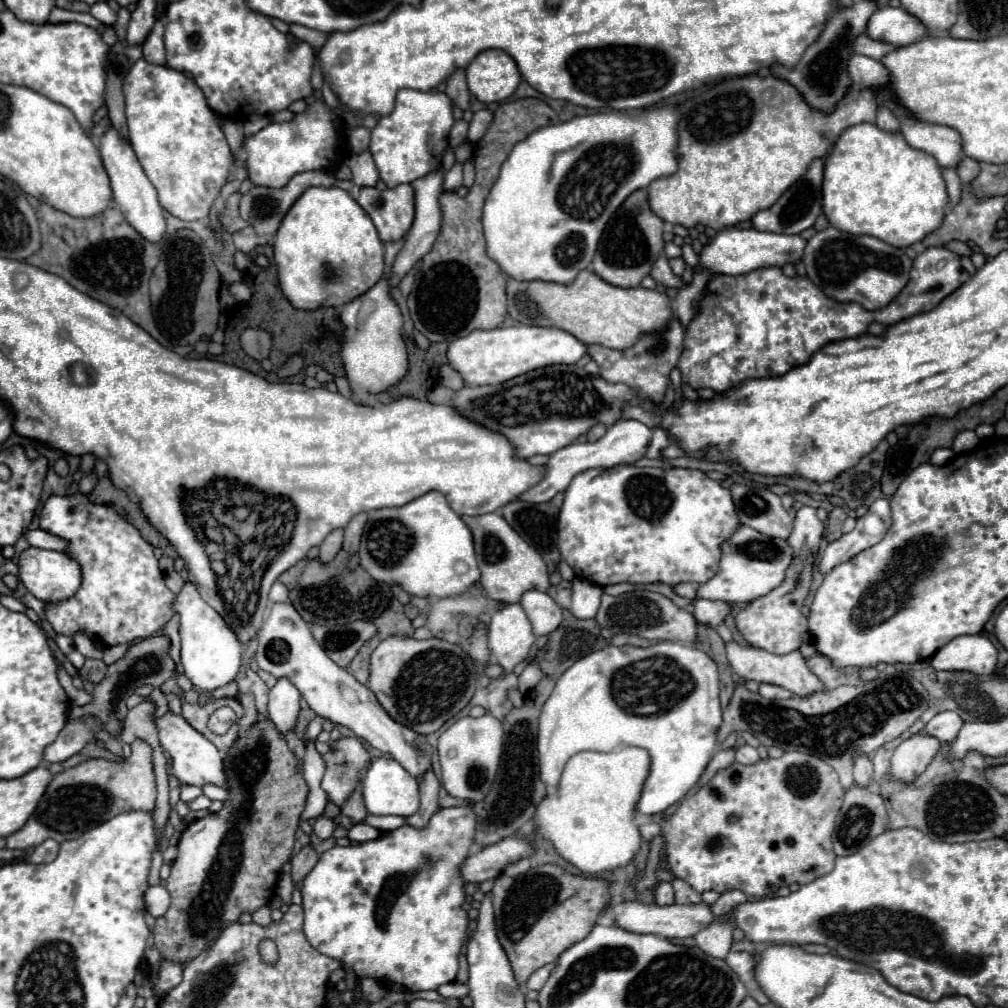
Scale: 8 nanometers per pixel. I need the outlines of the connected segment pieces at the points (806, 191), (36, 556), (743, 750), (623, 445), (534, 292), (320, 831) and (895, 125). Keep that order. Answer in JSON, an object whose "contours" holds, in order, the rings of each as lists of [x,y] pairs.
{"contours":[[[[818,157],[810,163],[808,171],[766,211],[760,211],[754,215],[752,223],[758,231],[772,231],[772,233],[802,233],[804,229],[812,227],[816,217],[822,213],[822,179],[824,179],[824,159]]],[[[28,547],[20,553],[18,557],[18,575],[20,581],[24,583],[24,587],[38,597],[40,601],[62,601],[68,599],[76,593],[76,589],[80,587],[82,575],[80,575],[80,567],[76,561],[72,561],[66,553],[60,551],[48,551],[48,549],[36,549],[36,547]]],[[[740,745],[736,747],[736,761],[742,763],[742,765],[752,765],[756,763],[760,757],[758,757],[758,751],[750,745]]],[[[618,419],[614,425],[608,427],[604,437],[600,437],[598,441],[592,441],[592,443],[590,441],[586,441],[586,443],[572,443],[572,445],[552,453],[550,461],[546,463],[546,467],[548,467],[546,477],[538,485],[528,489],[524,495],[520,495],[520,499],[522,501],[530,501],[530,503],[550,501],[556,493],[566,491],[570,481],[578,473],[582,473],[582,471],[588,471],[588,469],[594,469],[594,467],[610,469],[610,467],[616,467],[616,465],[636,463],[636,461],[640,461],[646,455],[646,449],[650,445],[650,435],[652,435],[652,429],[646,427],[644,423],[640,423],[636,419]]],[[[580,271],[570,285],[560,283],[520,283],[512,277],[506,277],[508,293],[508,313],[512,319],[524,325],[540,327],[558,327],[572,333],[586,345],[598,343],[610,349],[628,349],[640,335],[660,331],[672,319],[668,307],[668,295],[644,287],[616,287],[604,283],[594,271]]],[[[320,815],[320,817],[316,817],[314,819],[314,833],[318,835],[318,837],[322,837],[322,839],[328,839],[332,833],[334,833],[334,829],[336,829],[336,823],[334,823],[334,819],[328,819],[328,817],[324,817],[324,815]]],[[[880,105],[878,107],[878,111],[876,111],[876,125],[880,127],[880,129],[884,129],[884,131],[900,131],[900,121],[892,115],[892,111],[888,109],[888,107],[884,107],[884,105]]]]}

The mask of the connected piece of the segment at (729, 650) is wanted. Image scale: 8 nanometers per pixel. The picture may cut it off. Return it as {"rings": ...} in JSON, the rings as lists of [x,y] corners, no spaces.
{"rings":[[[730,641],[730,643],[726,643],[726,657],[728,657],[728,663],[734,669],[734,673],[744,681],[780,685],[780,687],[792,691],[798,697],[826,689],[820,683],[820,679],[806,667],[806,661],[800,655],[800,651],[792,651],[792,653],[786,653],[786,655],[774,655],[774,653],[768,653],[768,651],[758,649],[758,647],[744,647],[736,641]]]}

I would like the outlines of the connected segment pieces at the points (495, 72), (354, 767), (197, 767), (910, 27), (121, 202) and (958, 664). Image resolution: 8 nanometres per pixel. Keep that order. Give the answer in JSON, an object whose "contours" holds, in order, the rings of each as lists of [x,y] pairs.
{"contours":[[[[486,49],[478,53],[466,67],[468,89],[482,103],[500,103],[508,99],[518,83],[520,71],[516,61],[502,49]]],[[[354,737],[338,739],[332,745],[332,751],[324,755],[326,775],[322,779],[322,789],[328,793],[328,799],[338,807],[354,793],[360,775],[368,767],[370,755],[362,743]]],[[[166,711],[162,717],[154,717],[154,723],[158,727],[160,745],[174,759],[170,773],[174,773],[182,783],[188,783],[188,785],[202,787],[206,783],[214,783],[214,785],[226,787],[226,775],[224,775],[224,769],[222,769],[220,751],[204,735],[200,735],[182,715],[174,715],[172,711]]],[[[884,5],[872,15],[868,23],[868,35],[872,39],[882,39],[896,47],[902,47],[926,37],[928,29],[918,17],[910,15],[904,7]]],[[[114,127],[108,129],[100,137],[100,157],[102,157],[104,169],[106,169],[108,177],[110,177],[110,187],[112,187],[114,203],[120,207],[120,211],[124,213],[128,223],[136,231],[140,231],[140,235],[144,235],[144,239],[148,239],[150,243],[158,243],[164,237],[164,233],[166,233],[166,219],[164,219],[162,207],[158,205],[156,189],[152,187],[152,183],[146,177],[142,165],[138,163],[136,153],[130,147],[130,143]]],[[[962,635],[936,651],[936,655],[930,657],[930,665],[938,671],[970,671],[976,675],[992,675],[998,665],[998,649],[986,635]]]]}

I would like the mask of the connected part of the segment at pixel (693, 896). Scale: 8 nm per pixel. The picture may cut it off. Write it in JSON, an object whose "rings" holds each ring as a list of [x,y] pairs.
{"rings":[[[674,879],[672,881],[674,891],[676,891],[676,903],[700,903],[700,893],[696,893],[688,883],[684,883],[682,879]]]}

